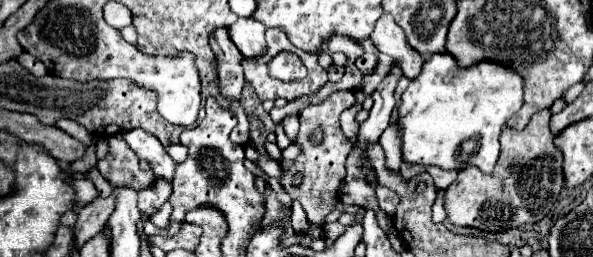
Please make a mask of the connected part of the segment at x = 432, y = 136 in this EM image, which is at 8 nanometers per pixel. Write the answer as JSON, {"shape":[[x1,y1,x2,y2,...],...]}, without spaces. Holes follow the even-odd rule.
{"shape":[[450,52,432,54,420,72,418,78,410,82,406,92,402,94,398,124,402,126,402,158,406,162,418,164,436,164,440,168,462,170,466,166,478,166,482,172,490,174,500,156,500,132,506,126,506,120,514,116,524,104,524,86,522,76,508,68,506,64,494,60,480,60,474,66,462,68],[474,142,474,150,462,154,462,144]]}

